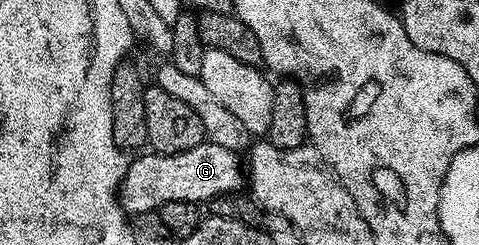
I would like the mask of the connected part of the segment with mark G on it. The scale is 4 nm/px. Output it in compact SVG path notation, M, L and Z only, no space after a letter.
M206 141L195 145L195 149L174 155L145 154L138 154L130 162L119 188L121 207L129 217L157 211L167 201L191 201L205 205L220 195L240 192L247 183L242 156L231 149L223 149L223 145Z

